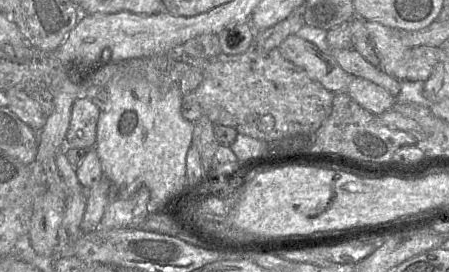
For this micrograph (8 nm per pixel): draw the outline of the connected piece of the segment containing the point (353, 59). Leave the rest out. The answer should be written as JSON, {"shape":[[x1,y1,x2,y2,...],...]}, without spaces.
{"shape":[[331,49,329,55,342,67,342,69,355,77,368,80,396,98,400,91,398,79,387,75,367,60,365,60,355,49]]}

